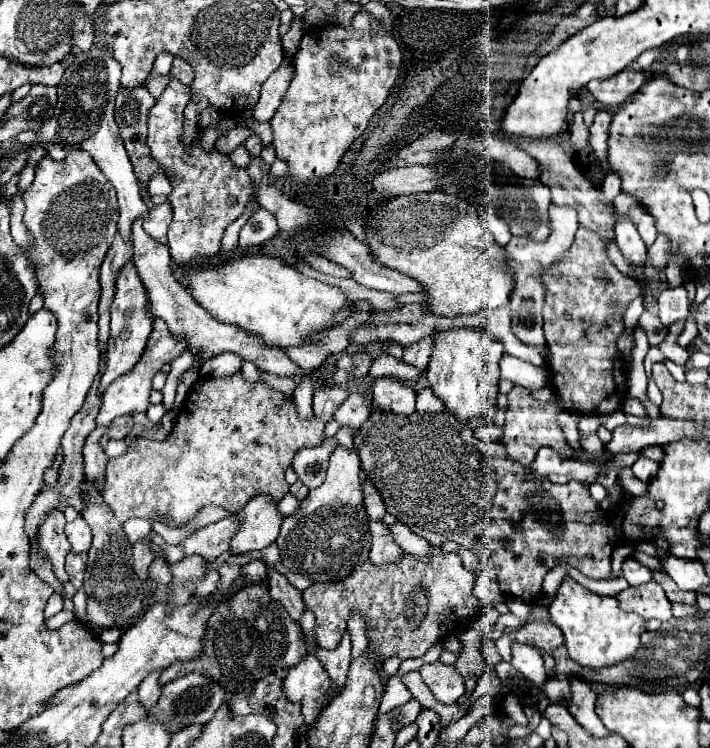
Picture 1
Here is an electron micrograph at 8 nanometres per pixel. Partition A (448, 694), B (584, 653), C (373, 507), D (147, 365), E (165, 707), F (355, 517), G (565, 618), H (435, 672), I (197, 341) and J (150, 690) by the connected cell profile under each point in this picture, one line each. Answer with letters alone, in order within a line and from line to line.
A H
B G
C
D
E
F
I
J

